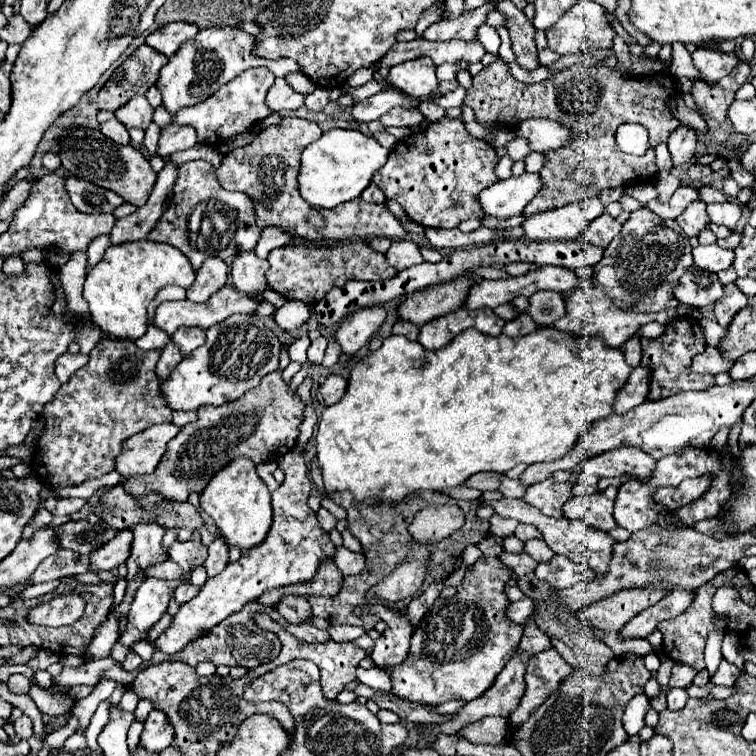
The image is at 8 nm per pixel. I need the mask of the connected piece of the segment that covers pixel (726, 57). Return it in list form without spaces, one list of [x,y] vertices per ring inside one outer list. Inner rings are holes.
[[[696,49],[692,53],[692,59],[694,59],[694,65],[696,69],[706,77],[706,79],[712,79],[712,81],[718,81],[722,79],[724,75],[728,75],[738,63],[740,63],[740,57],[736,51],[732,53],[724,53],[720,49]]]

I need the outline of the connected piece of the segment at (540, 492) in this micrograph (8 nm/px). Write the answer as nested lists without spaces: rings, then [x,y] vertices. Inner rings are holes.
[[[544,479],[532,487],[526,489],[524,501],[532,507],[540,509],[544,515],[560,519],[562,517],[562,505],[572,497],[572,485],[570,483],[556,483],[554,479]]]

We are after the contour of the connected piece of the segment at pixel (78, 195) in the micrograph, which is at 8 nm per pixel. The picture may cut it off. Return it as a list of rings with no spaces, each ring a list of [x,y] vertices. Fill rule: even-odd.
[[[66,177],[64,187],[74,207],[82,213],[112,213],[124,203],[124,199],[120,199],[114,191],[108,191],[78,177]]]

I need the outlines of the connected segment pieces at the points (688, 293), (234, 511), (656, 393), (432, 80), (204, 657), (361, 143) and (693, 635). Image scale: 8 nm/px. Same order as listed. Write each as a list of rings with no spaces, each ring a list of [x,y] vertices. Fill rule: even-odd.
[[[688,267],[686,273],[678,279],[678,285],[674,287],[674,297],[680,303],[698,309],[716,303],[720,295],[722,295],[722,283],[718,281],[716,273],[702,271],[698,267]]]
[[[238,457],[212,475],[208,485],[200,493],[200,507],[214,519],[226,543],[238,549],[250,549],[262,543],[272,525],[270,491],[266,483],[258,477],[256,465],[248,457]]]
[[[680,317],[674,323],[670,323],[664,331],[662,337],[658,339],[644,339],[642,337],[642,349],[644,349],[644,357],[642,357],[642,365],[652,369],[652,381],[650,381],[650,393],[648,399],[662,399],[662,397],[670,397],[682,391],[692,391],[692,389],[708,389],[714,385],[714,377],[712,375],[692,375],[690,371],[690,363],[692,359],[704,351],[704,335],[700,325],[690,319],[690,317]]]
[[[420,57],[420,59],[406,61],[402,65],[392,67],[386,81],[392,83],[394,87],[402,89],[408,95],[426,97],[426,95],[434,93],[438,87],[434,69],[436,69],[436,65],[432,63],[432,59]]]
[[[250,601],[242,607],[242,611],[226,617],[208,635],[200,637],[196,643],[190,643],[184,651],[180,651],[180,655],[164,655],[164,653],[156,651],[154,657],[152,657],[152,663],[156,665],[156,663],[162,663],[162,661],[184,661],[190,667],[196,667],[200,661],[210,661],[214,665],[230,665],[230,667],[242,665],[246,669],[268,663],[280,653],[282,645],[280,645],[280,639],[276,639],[276,635],[272,635],[270,631],[262,631],[260,627],[256,627],[256,623],[252,623],[252,613],[256,613],[256,611],[260,611],[260,603]]]
[[[330,129],[302,151],[298,191],[312,207],[334,209],[340,203],[360,197],[360,193],[370,185],[372,175],[386,163],[388,155],[390,151],[370,135],[354,129]]]
[[[708,581],[704,587],[698,587],[698,591],[694,593],[694,601],[692,605],[678,617],[674,619],[668,619],[668,621],[662,621],[658,623],[658,631],[662,633],[664,641],[662,641],[662,649],[664,653],[678,661],[678,663],[686,663],[690,667],[694,667],[696,671],[702,671],[704,669],[704,645],[706,645],[706,637],[712,629],[724,629],[724,621],[722,619],[716,619],[716,615],[712,615],[712,595],[718,587],[718,581]]]

